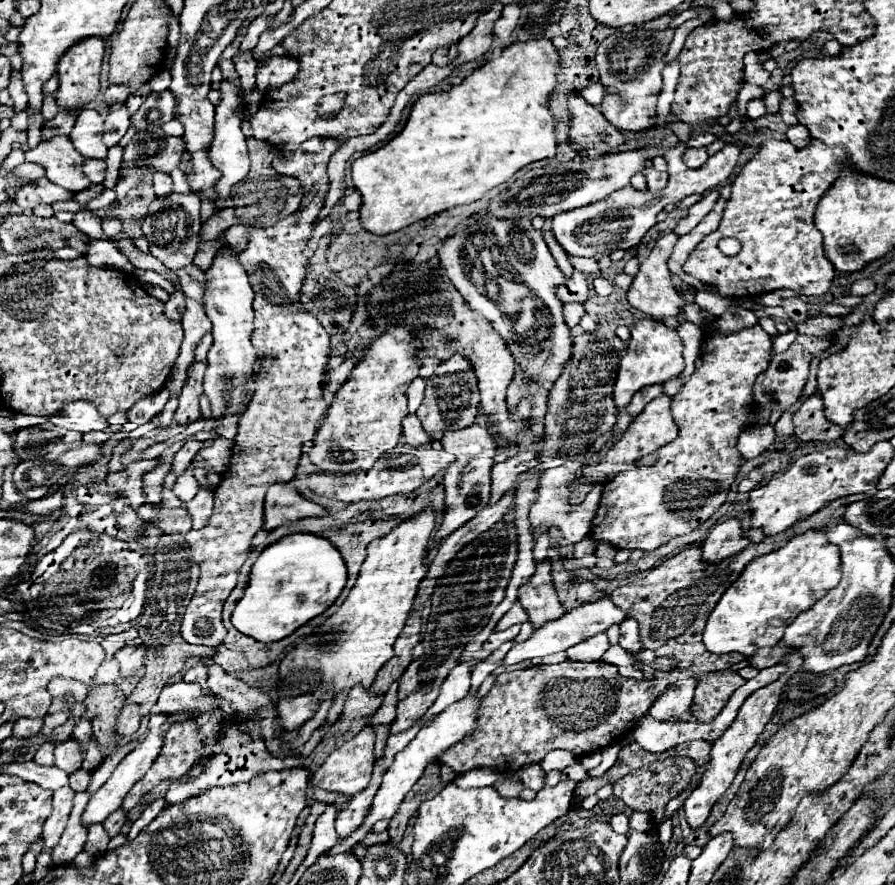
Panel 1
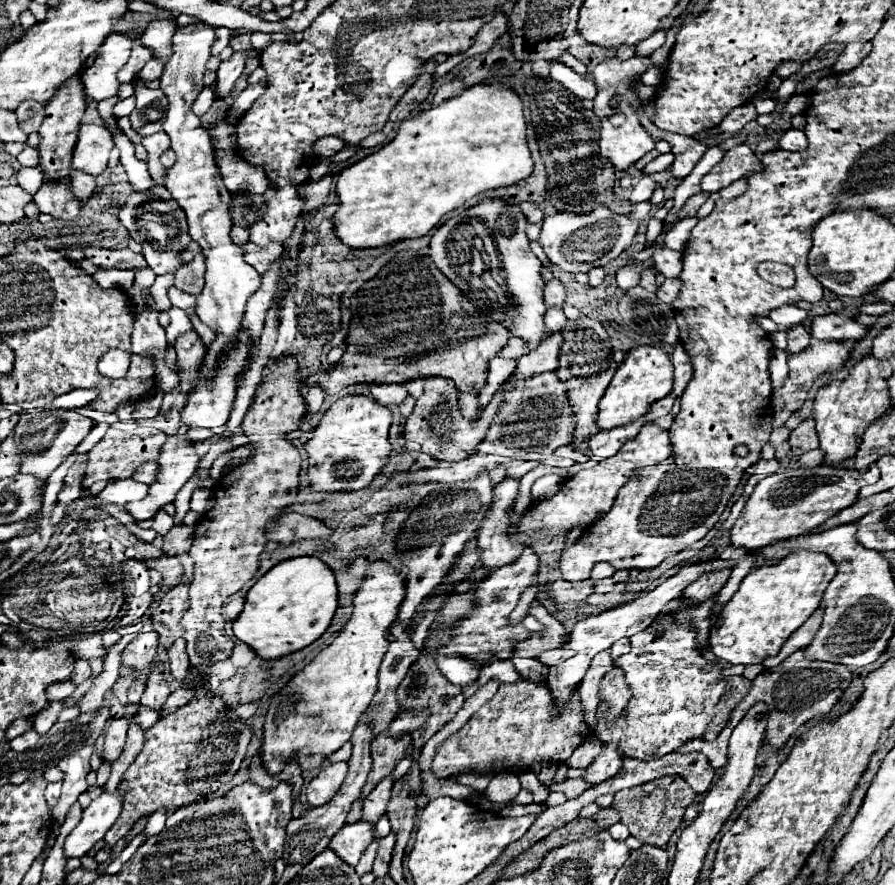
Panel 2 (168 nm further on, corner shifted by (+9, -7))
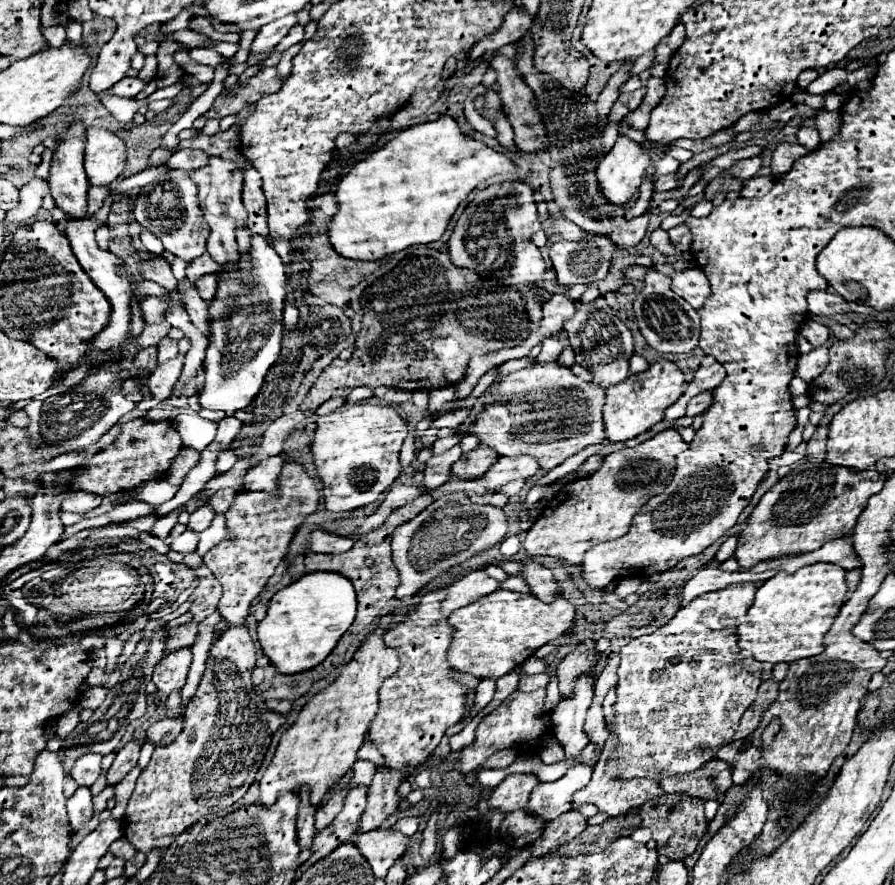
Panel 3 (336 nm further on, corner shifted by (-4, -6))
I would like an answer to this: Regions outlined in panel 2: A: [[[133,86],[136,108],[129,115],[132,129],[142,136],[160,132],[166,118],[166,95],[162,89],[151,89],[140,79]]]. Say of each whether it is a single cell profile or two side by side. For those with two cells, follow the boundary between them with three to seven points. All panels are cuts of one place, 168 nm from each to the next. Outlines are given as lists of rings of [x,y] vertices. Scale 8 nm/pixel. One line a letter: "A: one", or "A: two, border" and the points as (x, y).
A: one

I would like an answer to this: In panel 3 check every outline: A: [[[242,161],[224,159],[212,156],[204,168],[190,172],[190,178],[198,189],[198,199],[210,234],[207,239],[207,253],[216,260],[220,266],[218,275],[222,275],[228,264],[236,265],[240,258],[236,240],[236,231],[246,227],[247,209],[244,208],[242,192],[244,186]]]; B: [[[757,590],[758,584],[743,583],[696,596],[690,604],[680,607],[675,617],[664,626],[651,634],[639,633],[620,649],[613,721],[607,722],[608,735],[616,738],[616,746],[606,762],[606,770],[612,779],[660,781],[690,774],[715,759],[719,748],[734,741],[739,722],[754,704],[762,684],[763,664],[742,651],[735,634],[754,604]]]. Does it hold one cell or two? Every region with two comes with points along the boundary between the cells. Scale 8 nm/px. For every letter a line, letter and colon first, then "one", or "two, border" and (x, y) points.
A: one
B: one

